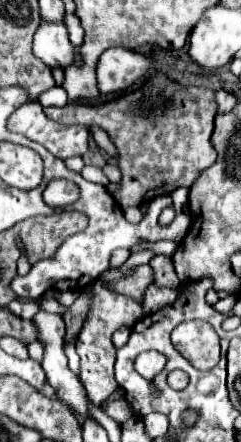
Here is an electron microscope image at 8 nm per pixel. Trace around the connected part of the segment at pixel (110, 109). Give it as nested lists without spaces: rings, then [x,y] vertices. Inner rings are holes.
[[[157,74],[141,90],[121,96],[103,106],[87,106],[69,102],[63,108],[45,108],[47,118],[57,124],[85,124],[103,128],[119,150],[119,170],[123,174],[115,200],[121,208],[141,206],[175,188],[189,188],[199,172],[217,160],[217,152],[209,138],[215,118],[215,92],[207,88],[177,88],[163,74]]]

